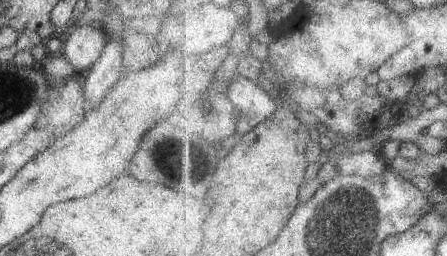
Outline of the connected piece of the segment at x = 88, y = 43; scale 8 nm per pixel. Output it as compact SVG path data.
M95 24L77 26L62 45L61 54L74 66L75 74L88 73L107 43L103 29Z

